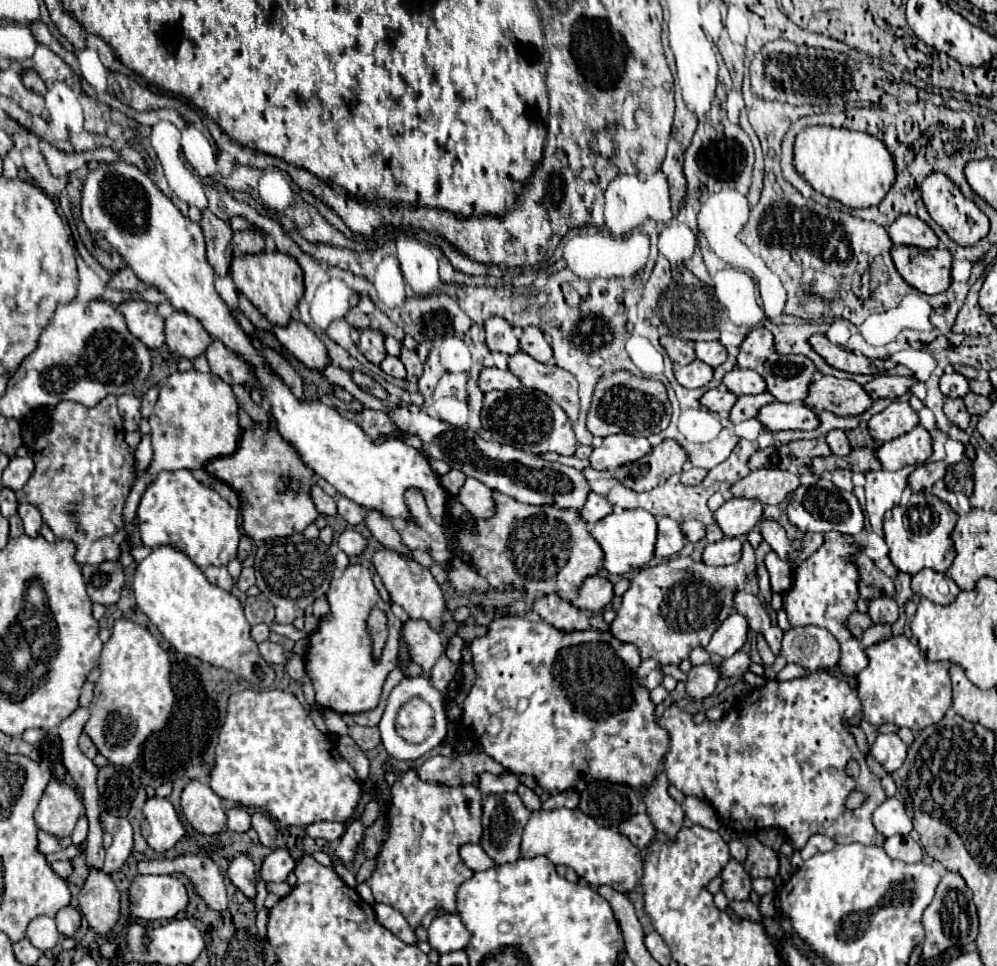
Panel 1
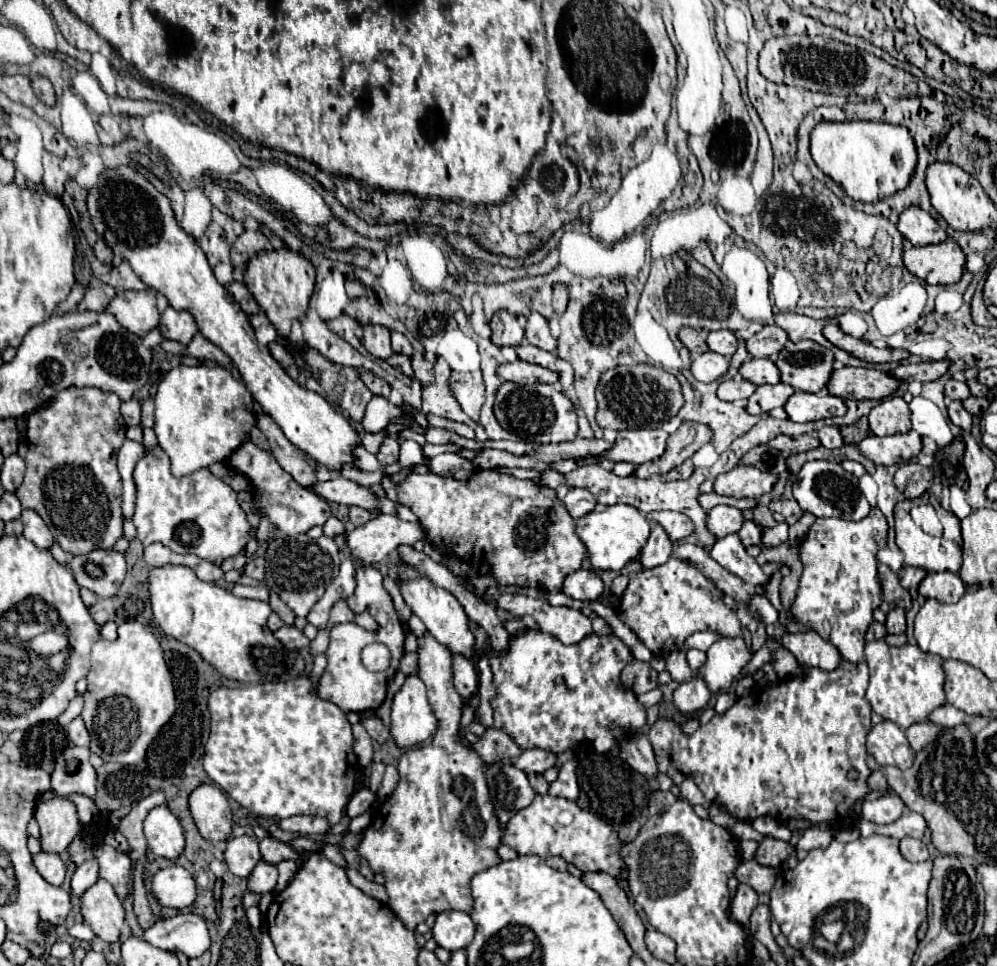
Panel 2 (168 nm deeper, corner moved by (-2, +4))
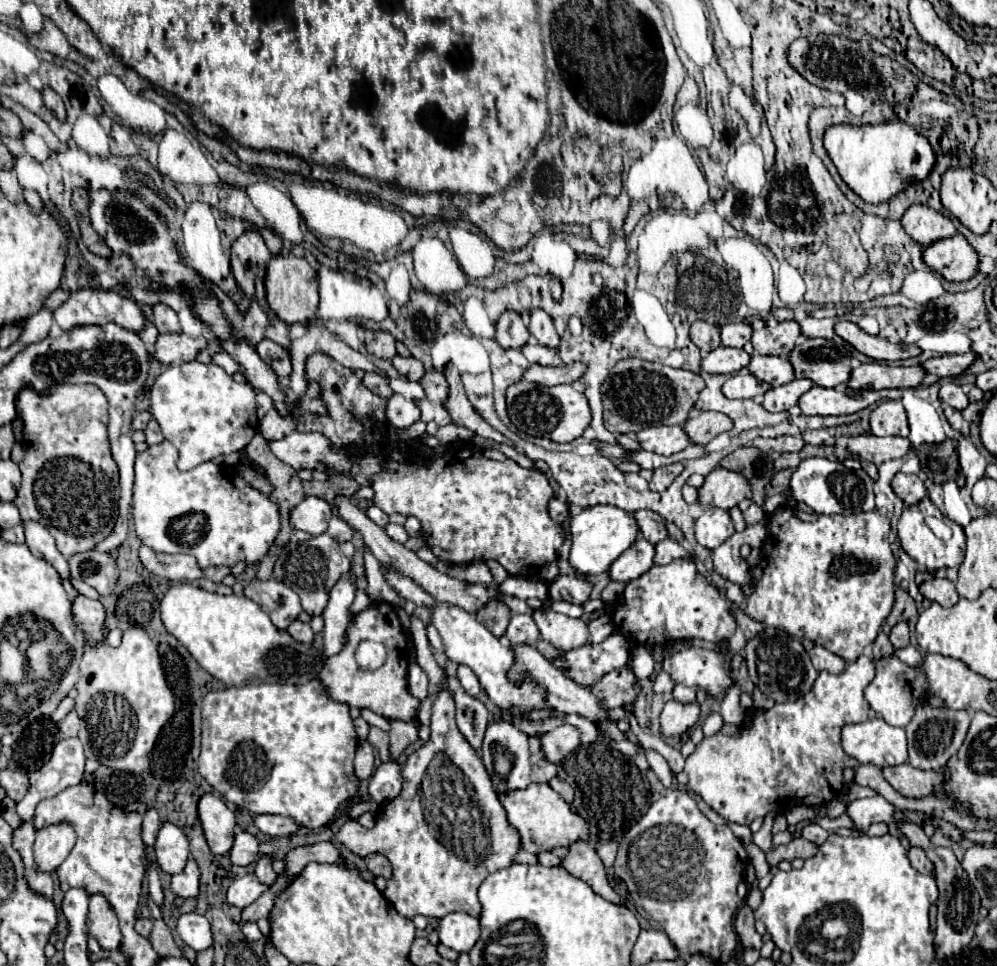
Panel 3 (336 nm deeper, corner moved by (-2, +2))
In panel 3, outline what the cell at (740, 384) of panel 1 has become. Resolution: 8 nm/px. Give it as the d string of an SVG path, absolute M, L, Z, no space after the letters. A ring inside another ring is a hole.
M752 354L748 370L760 378L762 382L768 382L772 386L782 386L794 380L794 368L788 358L780 356L762 356L762 354Z

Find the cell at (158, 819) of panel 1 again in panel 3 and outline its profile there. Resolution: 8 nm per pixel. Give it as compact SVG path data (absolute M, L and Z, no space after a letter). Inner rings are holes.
M162 824L156 836L156 858L164 872L178 874L184 870L188 860L188 838L174 824Z

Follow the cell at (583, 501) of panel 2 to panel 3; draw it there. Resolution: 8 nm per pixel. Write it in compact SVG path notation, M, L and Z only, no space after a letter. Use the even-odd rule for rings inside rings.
M550 498L548 500L548 512L556 524L562 524L564 518L568 516L568 502L564 502L562 498Z

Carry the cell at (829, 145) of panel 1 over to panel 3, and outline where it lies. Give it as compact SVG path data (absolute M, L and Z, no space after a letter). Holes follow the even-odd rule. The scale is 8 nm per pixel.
M882 122L876 126L832 126L824 134L824 146L838 168L840 178L870 204L886 202L912 182L924 180L936 162L930 142L904 122Z

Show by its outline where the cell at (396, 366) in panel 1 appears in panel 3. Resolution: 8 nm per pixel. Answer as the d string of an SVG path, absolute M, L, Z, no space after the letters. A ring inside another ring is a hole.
M394 356L392 358L392 364L394 364L394 368L398 370L398 374L402 374L402 376L406 376L406 378L410 378L410 380L422 380L422 376L424 376L424 364L420 362L420 360L416 360L416 358L412 358L412 356L408 356L408 358L404 358L404 356Z

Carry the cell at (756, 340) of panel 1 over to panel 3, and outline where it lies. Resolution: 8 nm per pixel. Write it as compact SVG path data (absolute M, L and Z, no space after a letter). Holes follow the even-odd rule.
M794 320L778 322L774 326L766 326L752 334L752 344L756 352L768 356L784 356L788 358L796 338L800 336L800 326Z

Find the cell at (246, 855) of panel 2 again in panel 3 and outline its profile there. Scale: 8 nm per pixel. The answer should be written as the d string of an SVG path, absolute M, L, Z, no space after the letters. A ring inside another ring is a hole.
M236 832L234 846L230 850L230 860L236 866L248 866L258 860L258 840L250 832Z

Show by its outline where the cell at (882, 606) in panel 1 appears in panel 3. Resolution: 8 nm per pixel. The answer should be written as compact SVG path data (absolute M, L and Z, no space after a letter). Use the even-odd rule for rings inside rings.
M896 624L896 628L892 628L890 632L890 642L894 648L906 648L910 644L908 640L908 624Z

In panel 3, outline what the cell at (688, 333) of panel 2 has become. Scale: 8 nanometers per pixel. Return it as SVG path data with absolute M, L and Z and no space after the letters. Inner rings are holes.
M696 320L690 326L690 338L702 352L708 352L708 350L714 350L720 346L720 328L716 324Z

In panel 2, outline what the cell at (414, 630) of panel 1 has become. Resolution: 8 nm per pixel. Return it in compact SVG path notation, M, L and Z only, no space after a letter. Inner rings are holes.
M430 632L418 638L418 678L428 688L428 702L440 726L428 746L418 746L402 754L398 762L398 774L400 774L398 786L384 802L386 818L376 818L362 832L362 842L358 846L358 854L368 860L372 872L384 876L390 910L412 932L432 912L438 914L444 910L460 910L470 914L472 876L500 862L496 846L500 844L502 830L500 824L496 822L496 816L492 814L492 802L480 756L474 750L468 750L466 746L458 744L458 728L460 728L460 714L464 700L460 698L460 694L456 694L452 686L450 664L452 664L452 652L444 644L440 644Z

